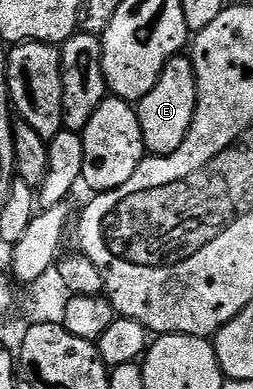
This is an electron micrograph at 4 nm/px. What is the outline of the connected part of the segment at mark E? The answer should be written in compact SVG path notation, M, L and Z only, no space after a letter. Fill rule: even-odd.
M192 57L172 58L163 68L155 88L151 88L151 92L147 92L147 96L143 96L135 106L146 151L153 156L174 154L191 128L196 107L197 77Z

